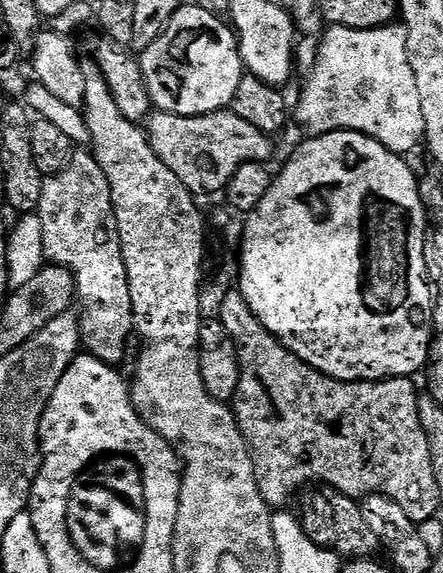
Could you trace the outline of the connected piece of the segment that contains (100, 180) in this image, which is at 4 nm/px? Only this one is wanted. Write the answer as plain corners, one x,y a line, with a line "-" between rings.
77,149
66,169
45,177
40,203
34,212
40,217
42,224
45,259
51,265
64,266
69,270
76,281
75,297
79,301
80,298
84,301
80,310
78,306
80,340
83,349
98,360
109,364
120,364
124,358
124,349
128,346
128,337
133,337
134,334
130,280
126,276
126,264
122,260
122,248
112,207
110,184
106,180
106,172
102,172
95,156
87,149

